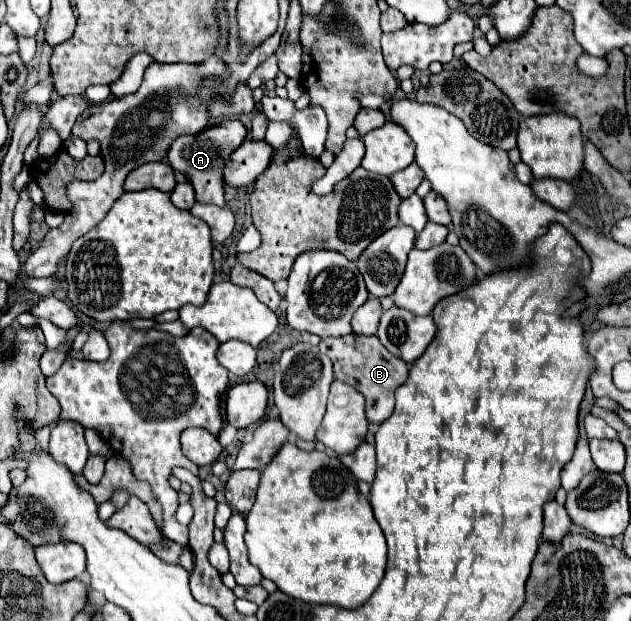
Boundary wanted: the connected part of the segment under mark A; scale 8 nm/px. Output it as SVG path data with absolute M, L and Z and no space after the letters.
M227 119L215 127L209 127L201 131L199 135L183 135L173 141L167 153L167 161L175 171L181 171L187 181L195 189L197 203L211 203L217 207L225 207L223 199L223 163L227 163L231 151L239 147L247 137L247 129L237 119Z

